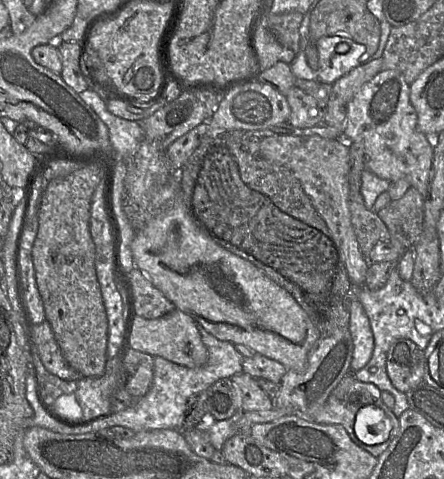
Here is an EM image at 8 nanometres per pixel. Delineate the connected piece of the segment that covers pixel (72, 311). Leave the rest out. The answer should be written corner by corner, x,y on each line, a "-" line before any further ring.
92,164
51,180
41,200
39,227
32,248
35,279
45,319
64,359
82,377
102,376
107,362
108,323
89,228
91,199
102,179
102,167

